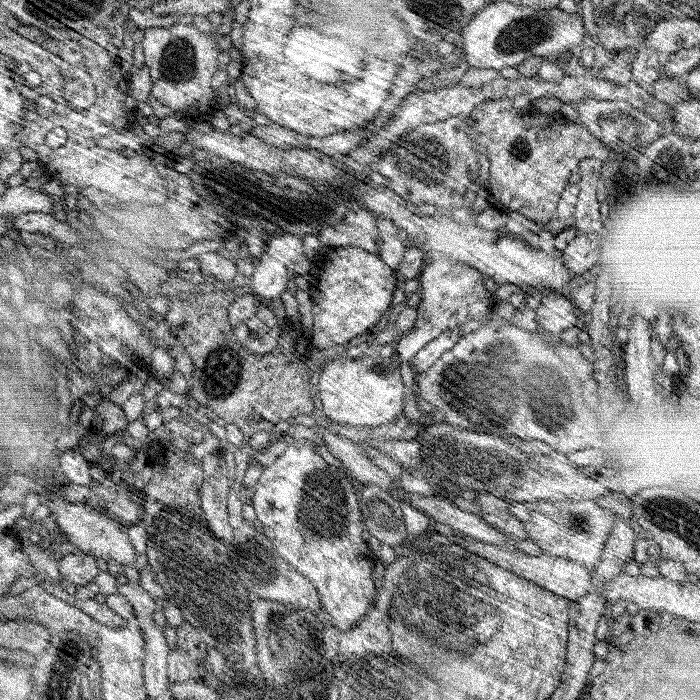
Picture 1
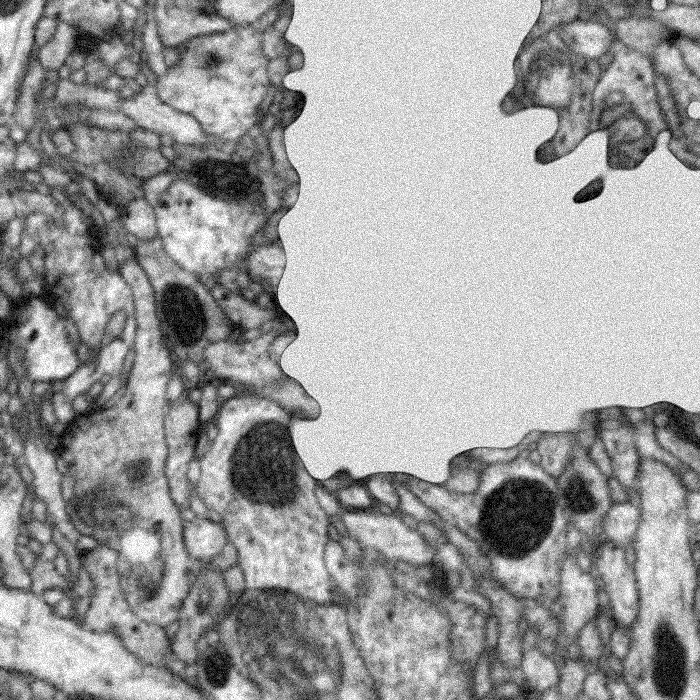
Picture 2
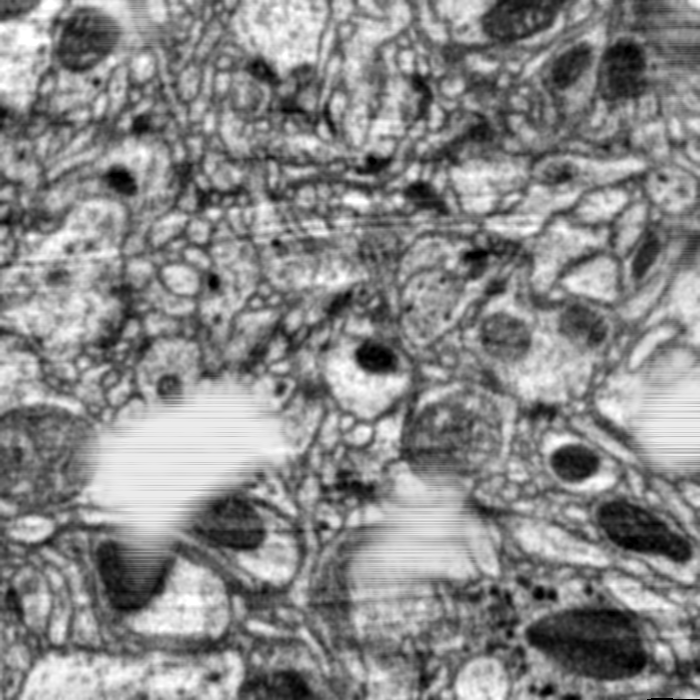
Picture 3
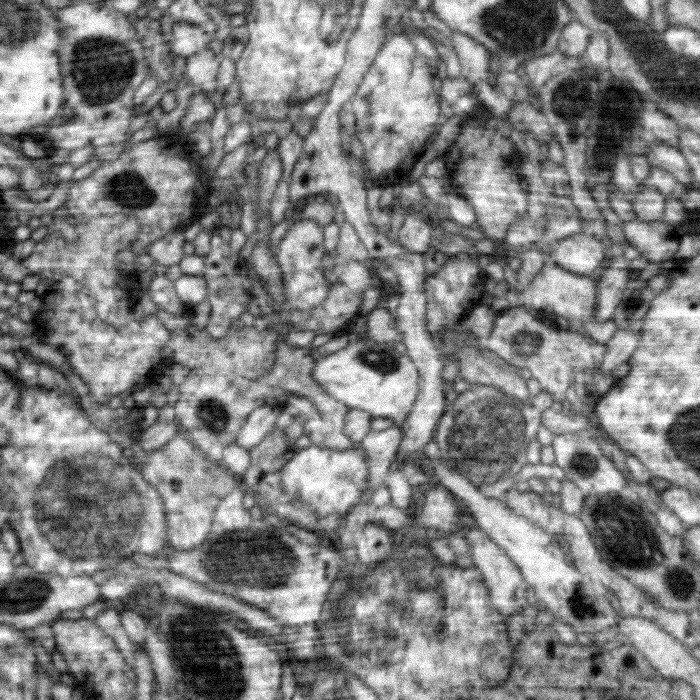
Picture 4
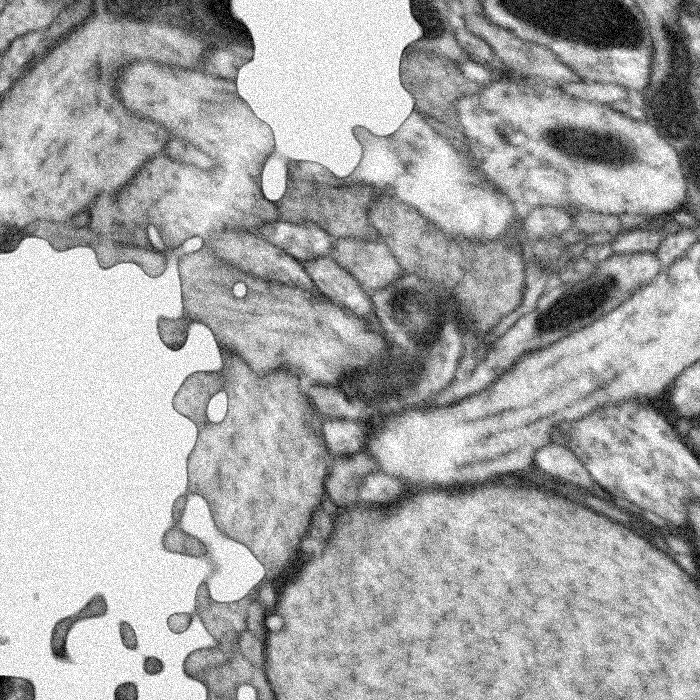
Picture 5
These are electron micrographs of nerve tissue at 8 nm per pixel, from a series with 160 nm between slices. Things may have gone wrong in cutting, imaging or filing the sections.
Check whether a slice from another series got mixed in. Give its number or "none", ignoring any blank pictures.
5

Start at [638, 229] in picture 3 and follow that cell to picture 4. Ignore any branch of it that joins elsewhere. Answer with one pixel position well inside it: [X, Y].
[615, 280]

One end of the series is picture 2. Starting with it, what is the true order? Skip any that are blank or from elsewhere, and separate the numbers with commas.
2, 1, 4, 3

